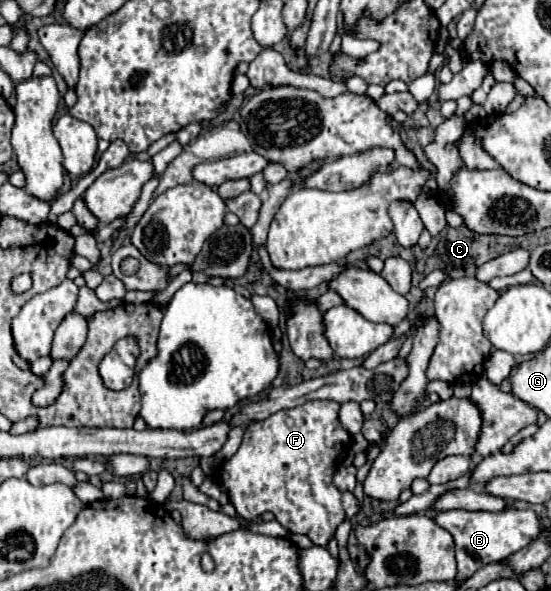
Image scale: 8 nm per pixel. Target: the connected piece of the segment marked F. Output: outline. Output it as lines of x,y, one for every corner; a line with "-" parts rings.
315,399
293,409
277,411
265,421
253,423
245,429
239,451
231,459
227,459
219,471
219,479
225,485
229,501
235,505
239,517
251,521
261,513
271,511
287,531
305,533
315,545
327,547
329,539
335,535
337,525
345,519
341,491
333,485
333,473
345,447
351,447
351,435
339,421
339,407
341,405
337,401

